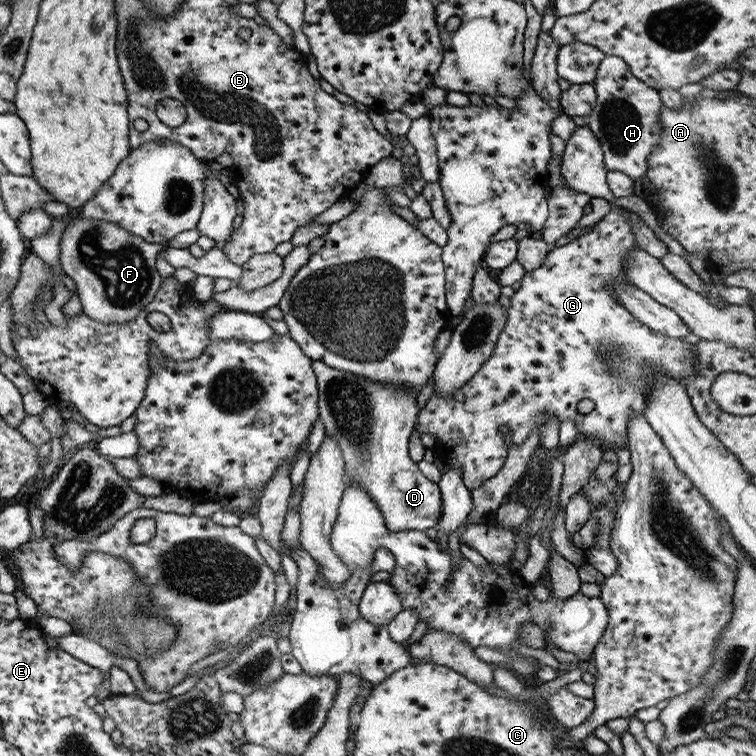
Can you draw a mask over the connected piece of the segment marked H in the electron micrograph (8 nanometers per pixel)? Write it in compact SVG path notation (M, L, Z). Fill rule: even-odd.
M604 55L591 84L595 88L596 99L586 125L597 137L604 167L623 172L635 181L644 176L649 154L659 142L658 116L663 104L658 92L637 80L618 56Z

